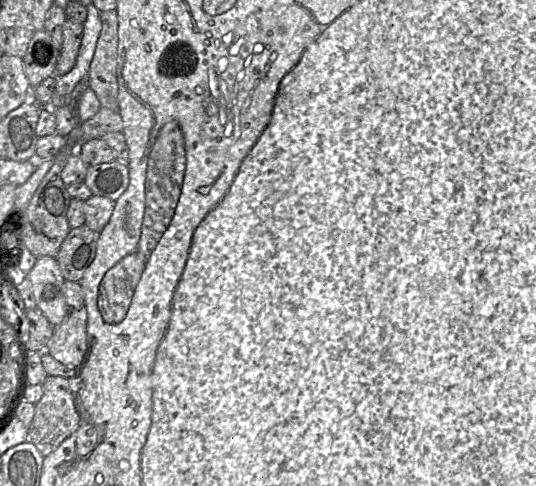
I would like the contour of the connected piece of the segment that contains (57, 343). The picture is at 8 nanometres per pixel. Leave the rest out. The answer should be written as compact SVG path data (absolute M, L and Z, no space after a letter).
M85 305L76 312L68 313L65 320L54 327L46 347L55 360L69 368L82 363L87 350L87 309Z

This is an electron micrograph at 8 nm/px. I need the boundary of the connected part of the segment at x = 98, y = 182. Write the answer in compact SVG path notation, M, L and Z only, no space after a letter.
M117 159L89 166L84 182L92 195L116 201L128 187L128 166Z

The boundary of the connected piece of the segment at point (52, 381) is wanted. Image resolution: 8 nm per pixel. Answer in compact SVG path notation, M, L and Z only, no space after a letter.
M46 376L43 396L35 405L35 415L29 428L29 441L34 443L43 457L52 453L79 426L79 413L68 379L59 376Z

